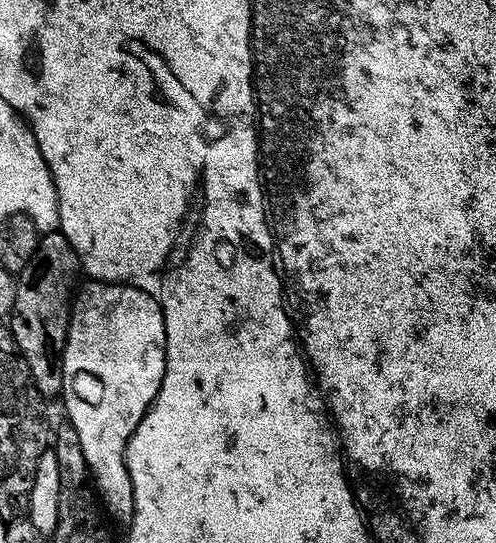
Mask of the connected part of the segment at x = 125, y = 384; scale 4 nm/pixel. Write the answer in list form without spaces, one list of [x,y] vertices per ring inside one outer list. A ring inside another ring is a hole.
[[[98,281],[88,284],[73,300],[71,327],[67,330],[67,344],[63,350],[61,404],[67,410],[66,422],[71,423],[73,429],[77,429],[77,437],[81,437],[81,449],[85,449],[85,461],[91,470],[93,486],[106,514],[112,520],[127,521],[135,508],[133,485],[127,472],[127,442],[154,403],[165,377],[165,321],[161,305],[148,291],[130,285]]]

